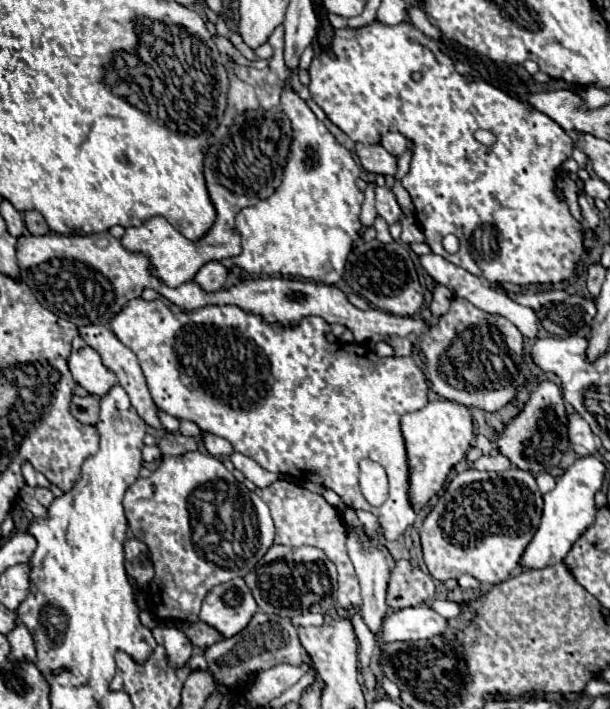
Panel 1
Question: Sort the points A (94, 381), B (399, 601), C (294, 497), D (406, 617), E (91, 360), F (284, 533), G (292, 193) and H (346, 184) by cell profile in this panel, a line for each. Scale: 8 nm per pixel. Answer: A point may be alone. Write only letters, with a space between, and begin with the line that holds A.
A E
B
C F
D
G H

